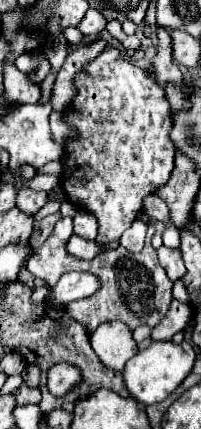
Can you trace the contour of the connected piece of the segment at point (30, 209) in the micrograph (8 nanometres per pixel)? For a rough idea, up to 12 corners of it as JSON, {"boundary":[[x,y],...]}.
{"boundary":[[36,191],[18,193],[16,207],[34,215],[46,205],[46,195]]}

